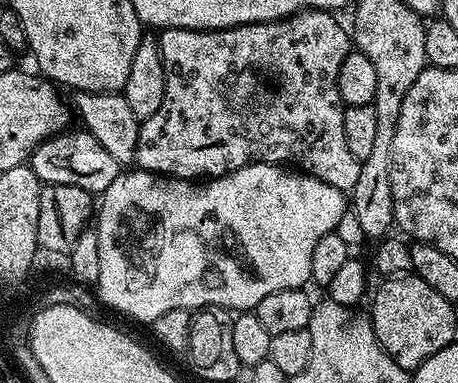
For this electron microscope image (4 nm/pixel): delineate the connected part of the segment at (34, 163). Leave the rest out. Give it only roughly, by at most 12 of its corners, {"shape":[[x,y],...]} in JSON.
{"shape":[[86,130],[41,141],[29,167],[43,184],[102,194],[121,166]]}

